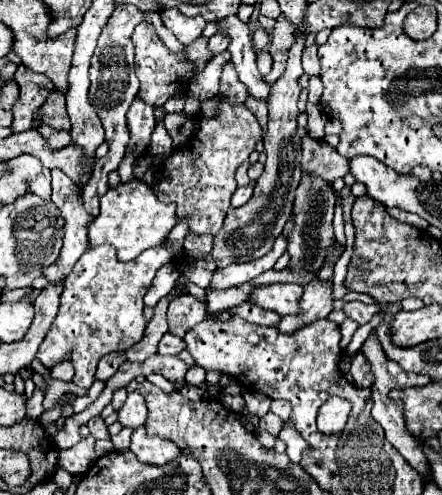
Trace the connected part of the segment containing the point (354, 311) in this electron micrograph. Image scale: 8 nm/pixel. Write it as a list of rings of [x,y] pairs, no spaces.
[[[348,302],[348,304],[344,304],[344,312],[346,312],[346,316],[352,318],[354,322],[358,322],[360,326],[366,324],[366,322],[370,322],[380,310],[382,310],[380,304],[372,304],[372,306],[362,304],[362,302]]]

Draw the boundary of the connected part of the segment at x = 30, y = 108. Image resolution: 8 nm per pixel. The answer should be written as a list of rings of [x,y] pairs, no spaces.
[[[24,64],[18,66],[16,78],[14,78],[20,86],[20,98],[14,104],[12,112],[14,112],[14,132],[24,132],[32,128],[32,118],[34,112],[46,102],[48,94],[54,92],[54,84],[52,80],[48,80],[48,76],[40,76],[38,72],[28,70]]]

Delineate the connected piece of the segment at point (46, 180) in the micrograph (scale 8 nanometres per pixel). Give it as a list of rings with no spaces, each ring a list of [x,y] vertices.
[[[42,168],[42,174],[36,180],[30,180],[28,192],[40,194],[44,200],[50,200],[50,170]]]

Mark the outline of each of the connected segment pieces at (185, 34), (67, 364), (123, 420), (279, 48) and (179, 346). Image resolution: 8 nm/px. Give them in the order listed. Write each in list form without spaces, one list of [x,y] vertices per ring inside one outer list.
[[[166,8],[160,12],[160,16],[162,16],[164,26],[170,28],[182,44],[190,44],[192,40],[196,40],[206,26],[206,20],[202,16],[188,18],[182,12],[178,12],[176,8]]]
[[[64,361],[49,369],[49,372],[53,378],[71,382],[74,376],[74,367],[70,361]]]
[[[132,392],[126,400],[126,404],[122,406],[122,410],[118,410],[118,422],[126,428],[140,428],[144,424],[144,420],[148,418],[148,408],[146,408],[146,400],[138,394]]]
[[[280,16],[276,20],[274,32],[270,36],[270,48],[268,50],[270,50],[272,58],[274,58],[274,64],[272,64],[272,72],[266,76],[268,84],[274,84],[284,74],[286,60],[288,60],[288,48],[292,46],[292,40],[294,40],[292,22],[288,22],[284,16]]]
[[[170,332],[164,334],[158,344],[158,354],[180,354],[182,350],[186,350],[184,340],[178,336],[172,336]]]

